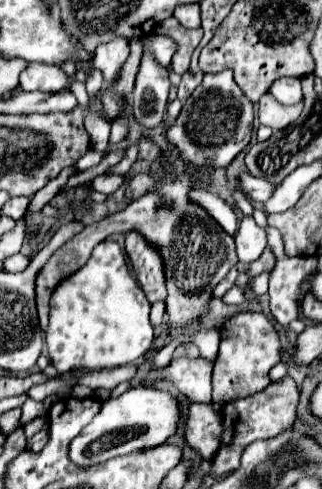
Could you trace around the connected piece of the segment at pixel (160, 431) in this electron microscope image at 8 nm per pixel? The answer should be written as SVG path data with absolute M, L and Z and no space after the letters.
M134 387L122 393L120 397L102 403L100 413L70 443L70 459L76 465L88 467L104 463L124 453L156 447L178 431L178 423L180 423L180 403L172 397L172 393L162 389Z

